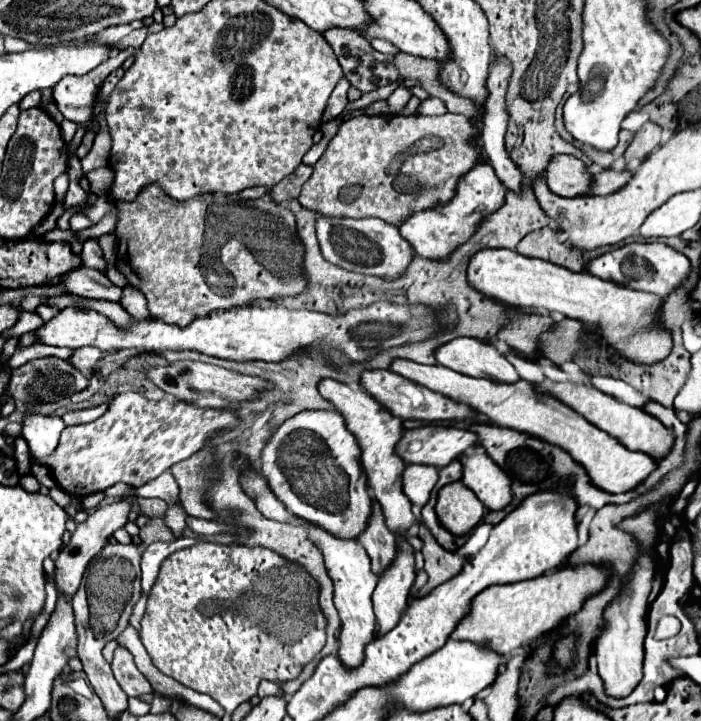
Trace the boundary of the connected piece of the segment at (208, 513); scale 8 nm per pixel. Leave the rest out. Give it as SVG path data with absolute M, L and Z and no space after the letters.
M204 448L202 452L196 452L188 460L174 464L172 466L172 476L176 478L180 486L180 502L186 510L188 516L196 518L206 518L212 520L214 512L206 506L202 492L206 488L206 480L214 476L206 466L212 462L212 450L214 448Z

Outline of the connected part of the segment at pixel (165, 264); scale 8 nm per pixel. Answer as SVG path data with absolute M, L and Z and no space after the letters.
M146 184L132 200L116 200L116 266L128 284L138 288L148 302L150 314L164 316L172 324L188 324L212 310L246 306L252 300L300 294L306 288L300 264L304 248L296 236L296 222L288 208L264 198L238 200L236 196L198 194L190 200L174 200L160 186Z

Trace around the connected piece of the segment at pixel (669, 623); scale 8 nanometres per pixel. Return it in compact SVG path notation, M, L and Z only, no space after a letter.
M664 616L658 622L656 636L674 636L674 634L678 634L678 630L680 630L680 622L674 616Z

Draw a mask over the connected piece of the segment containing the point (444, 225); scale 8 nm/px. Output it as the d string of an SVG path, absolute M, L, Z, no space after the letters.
M482 160L476 162L470 172L466 172L454 190L454 196L448 204L436 204L434 208L422 210L422 212L414 212L412 216L408 216L402 224L400 224L400 234L410 242L410 246L414 248L414 252L422 258L446 258L456 246L460 246L462 242L466 242L472 232L476 230L478 222L488 216L490 212L494 212L496 208L500 208L500 202L504 202L504 194L506 188L504 184L498 180L494 168L490 166L490 162Z

